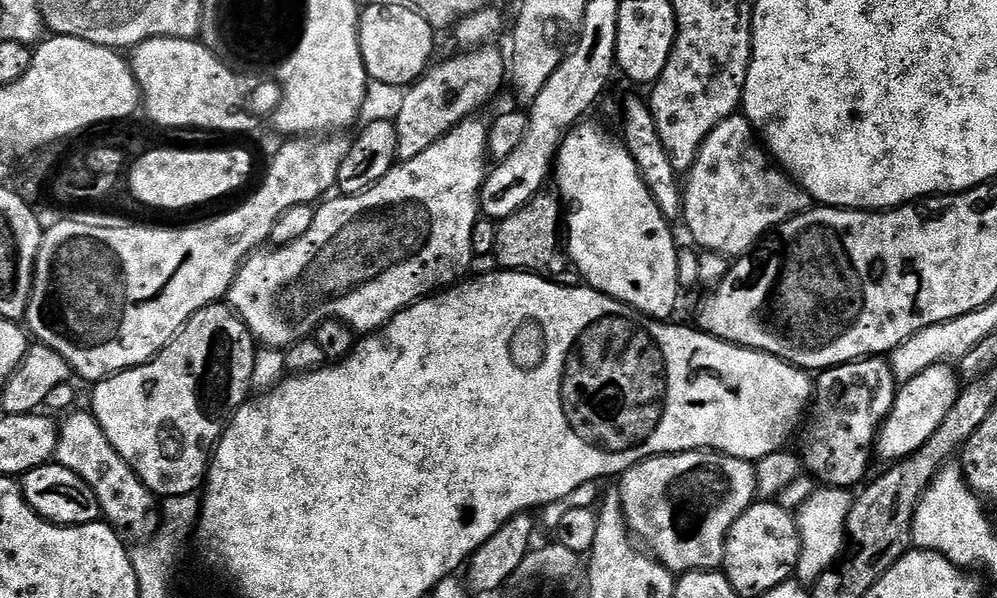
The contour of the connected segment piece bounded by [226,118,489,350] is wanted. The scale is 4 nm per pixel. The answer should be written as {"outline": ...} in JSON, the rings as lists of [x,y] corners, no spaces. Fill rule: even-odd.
{"outline":[[[469,118],[460,121],[459,124],[455,124],[448,132],[437,138],[429,148],[422,150],[416,156],[401,159],[377,184],[372,184],[365,192],[359,192],[353,196],[337,195],[336,200],[325,199],[313,211],[310,228],[297,240],[292,240],[289,244],[273,247],[271,249],[273,252],[264,252],[265,250],[253,252],[236,271],[236,277],[232,280],[232,287],[226,293],[227,303],[232,311],[240,317],[253,341],[259,342],[266,348],[287,350],[293,344],[307,341],[315,333],[317,326],[327,320],[340,320],[343,324],[347,324],[356,334],[371,334],[383,328],[388,321],[394,319],[404,308],[408,308],[416,301],[424,299],[425,296],[433,295],[433,293],[445,286],[455,285],[465,275],[463,272],[474,261],[471,235],[474,234],[474,226],[481,215],[480,188],[483,186],[486,177],[484,160],[486,161],[488,153],[489,125],[487,123],[483,124],[482,121],[476,119]]]}

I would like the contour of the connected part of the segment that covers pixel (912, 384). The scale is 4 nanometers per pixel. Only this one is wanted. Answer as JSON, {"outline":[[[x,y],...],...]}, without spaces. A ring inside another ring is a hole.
{"outline":[[[948,362],[930,366],[930,370],[918,374],[913,380],[903,381],[899,385],[888,417],[880,425],[874,441],[875,455],[877,452],[882,459],[888,460],[887,462],[899,462],[919,453],[928,441],[943,429],[944,419],[950,414],[961,391],[962,384],[958,379],[957,369]]]}

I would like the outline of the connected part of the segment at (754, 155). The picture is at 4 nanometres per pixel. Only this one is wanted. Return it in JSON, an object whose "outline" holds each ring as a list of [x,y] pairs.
{"outline":[[[742,114],[727,116],[714,126],[696,151],[696,160],[686,173],[688,185],[684,188],[684,224],[692,235],[691,243],[697,249],[717,252],[727,258],[739,258],[751,253],[773,230],[792,216],[807,212],[810,197],[791,176],[785,174],[770,159],[762,147],[756,129]]]}

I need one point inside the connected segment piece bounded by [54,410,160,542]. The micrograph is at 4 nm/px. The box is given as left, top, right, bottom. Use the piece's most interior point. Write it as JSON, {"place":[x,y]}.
{"place":[131,508]}

